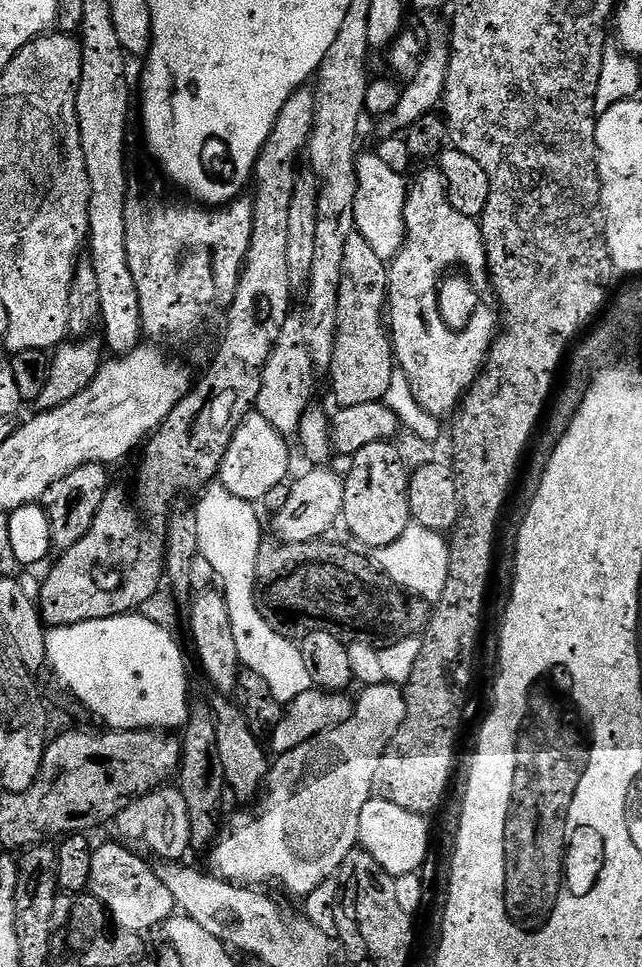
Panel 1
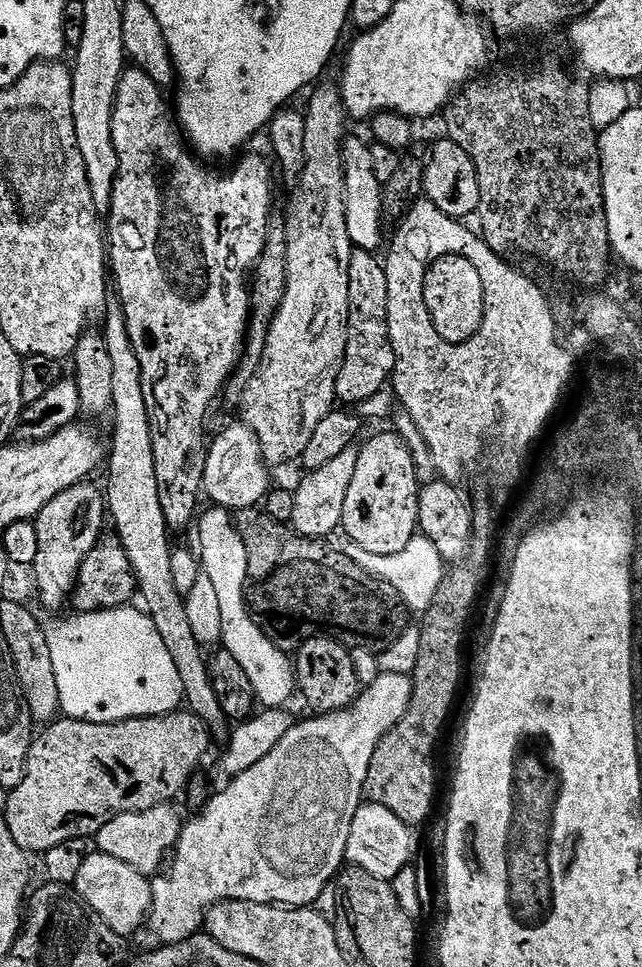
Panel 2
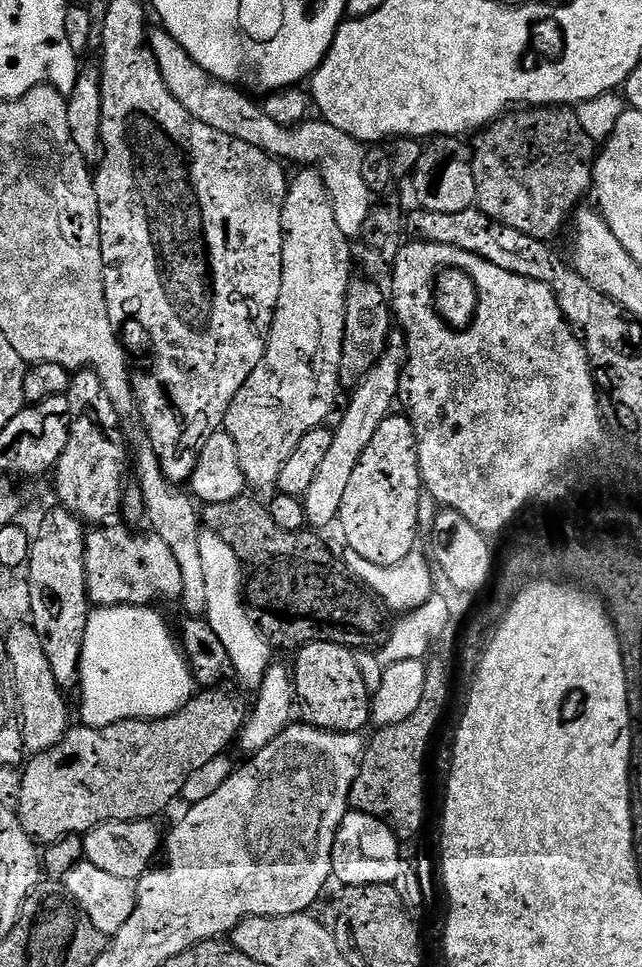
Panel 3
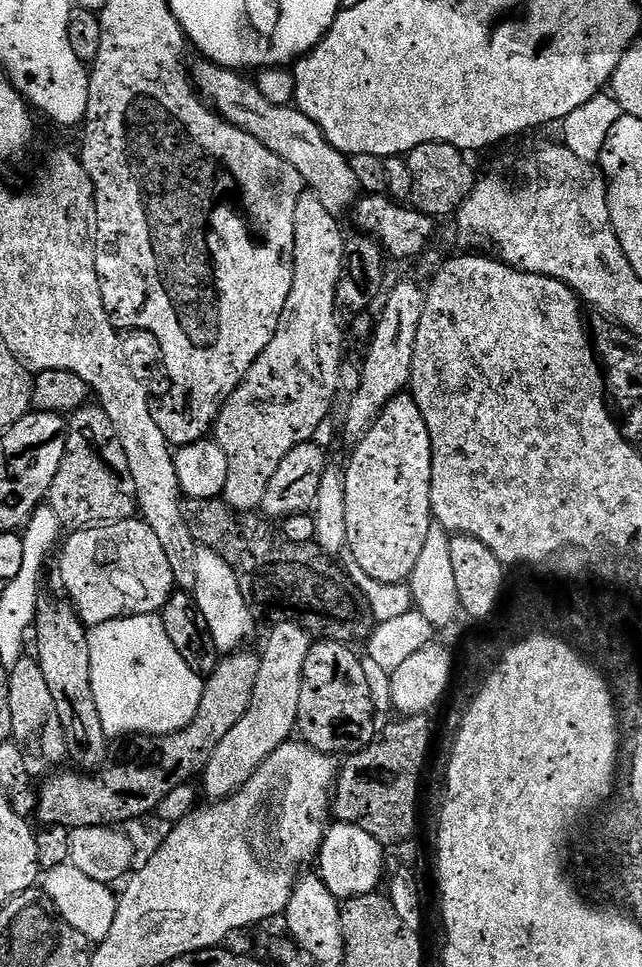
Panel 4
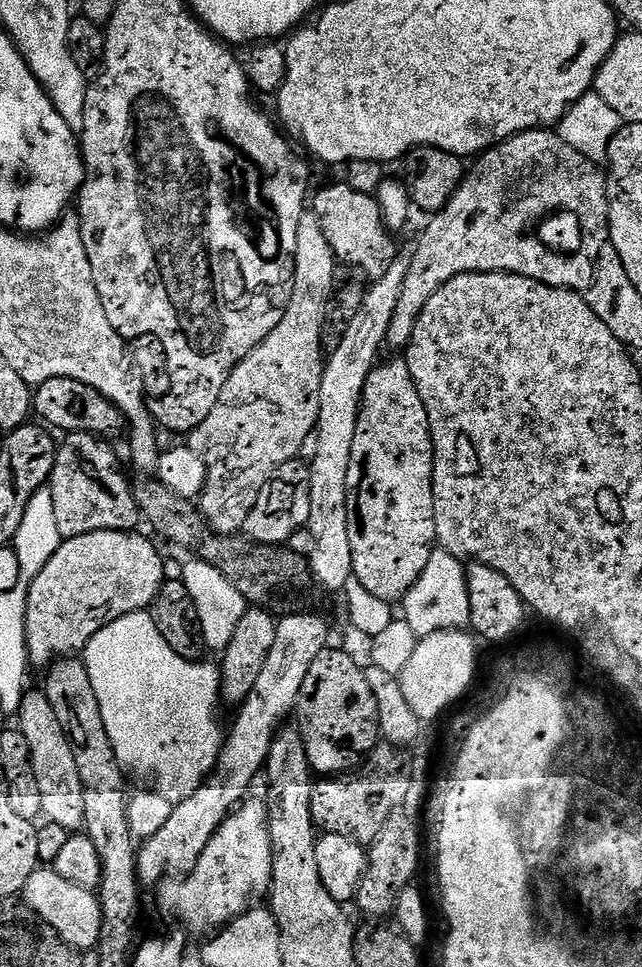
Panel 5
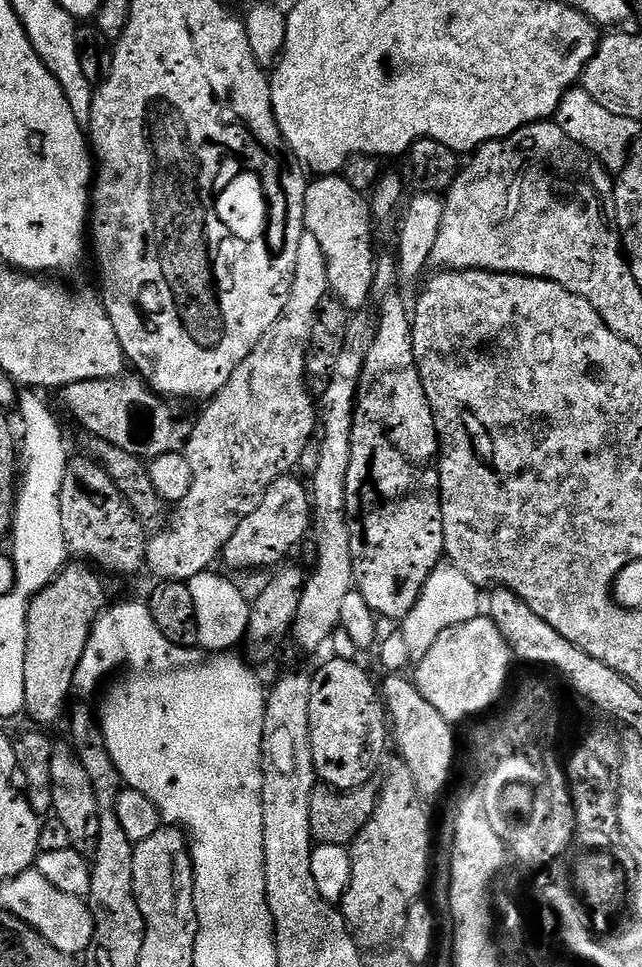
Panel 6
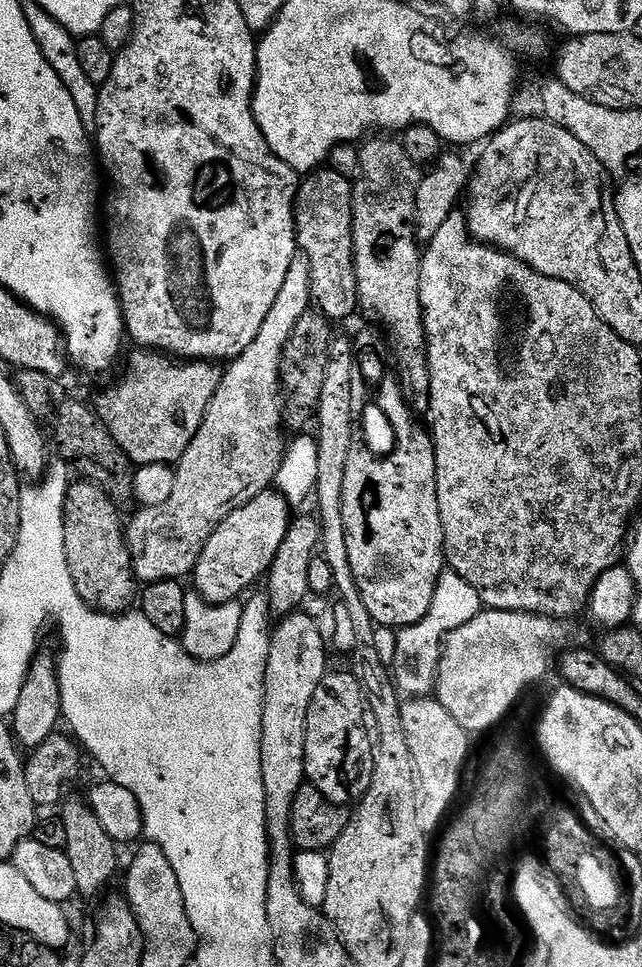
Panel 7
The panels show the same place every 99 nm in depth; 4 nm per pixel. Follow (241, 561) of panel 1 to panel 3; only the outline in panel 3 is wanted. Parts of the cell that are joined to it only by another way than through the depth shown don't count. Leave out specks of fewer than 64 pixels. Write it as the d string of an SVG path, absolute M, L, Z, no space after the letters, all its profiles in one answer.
M207 530L201 531L198 547L202 553L202 567L206 577L206 619L208 625L218 634L222 646L226 646L226 654L230 654L232 671L235 679L241 680L251 690L259 690L264 682L268 667L274 663L274 649L268 639L262 635L258 625L248 617L248 609L244 603L242 585L246 577L240 567L238 554L218 538L218 534Z

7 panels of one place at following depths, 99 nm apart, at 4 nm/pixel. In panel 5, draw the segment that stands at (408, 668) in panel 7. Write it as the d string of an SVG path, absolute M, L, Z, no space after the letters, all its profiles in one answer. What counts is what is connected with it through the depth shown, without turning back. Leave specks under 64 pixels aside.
M436 548L426 568L402 601L404 619L420 636L429 636L447 628L463 629L469 620L467 569L463 561L448 551Z

